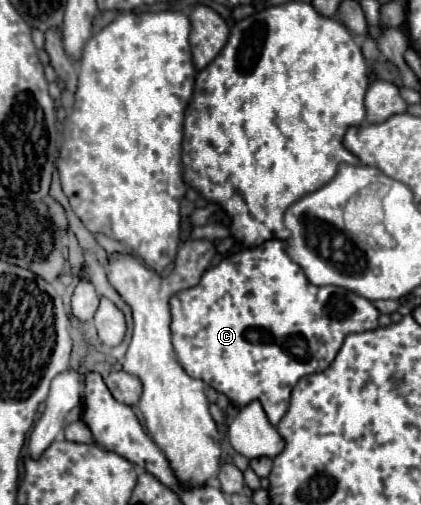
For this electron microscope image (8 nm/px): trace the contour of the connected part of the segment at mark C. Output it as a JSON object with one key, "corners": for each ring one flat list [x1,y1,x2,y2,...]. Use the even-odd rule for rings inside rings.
{"corners":[[277,238,227,256,217,266,209,268,197,286,171,298,171,314,173,346,187,374,193,378,213,378,211,386,239,408,259,400,273,426,285,416,297,380,307,374,323,372,337,356,347,334,375,330,379,318,379,310,373,302,355,292,335,286,325,286,315,292,315,286,305,278,301,266,289,258,287,242]]}

